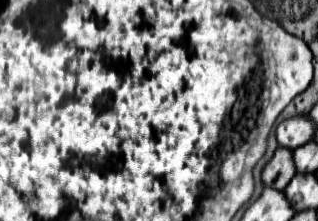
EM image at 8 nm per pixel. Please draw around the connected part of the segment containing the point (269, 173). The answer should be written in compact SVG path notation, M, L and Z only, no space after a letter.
M278 147L274 157L262 169L262 183L264 183L264 187L282 191L294 175L296 175L296 169L292 163L292 151Z

